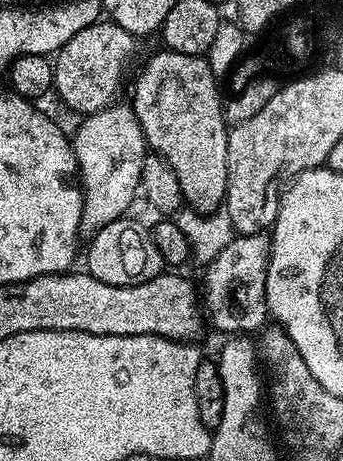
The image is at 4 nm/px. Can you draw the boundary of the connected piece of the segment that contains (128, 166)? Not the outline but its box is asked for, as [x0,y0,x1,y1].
[71,104,147,234]

